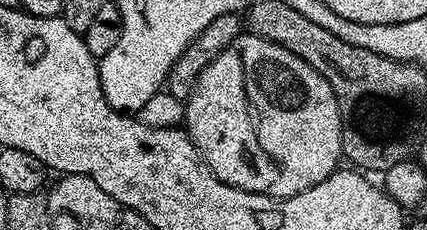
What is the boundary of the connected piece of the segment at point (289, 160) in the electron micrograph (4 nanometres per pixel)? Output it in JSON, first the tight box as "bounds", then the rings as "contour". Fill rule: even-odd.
{"bounds":[182,34,344,200],"contour":[[[251,34],[237,36],[235,40],[230,42],[230,46],[226,46],[226,50],[222,50],[222,54],[218,54],[218,58],[214,58],[214,62],[210,62],[210,66],[206,66],[206,70],[202,70],[191,98],[184,105],[182,124],[192,139],[192,144],[208,164],[208,169],[222,183],[241,188],[247,192],[257,192],[260,196],[272,196],[275,200],[285,200],[302,190],[310,190],[310,186],[318,186],[318,182],[326,179],[331,172],[337,171],[339,164],[336,163],[341,163],[342,160],[344,139],[340,129],[340,111],[330,82],[326,82],[326,78],[322,78],[322,74],[318,74],[318,70],[314,70],[314,66],[302,62],[302,58],[298,58],[298,54],[290,54],[290,50],[286,50],[261,36]]]}

